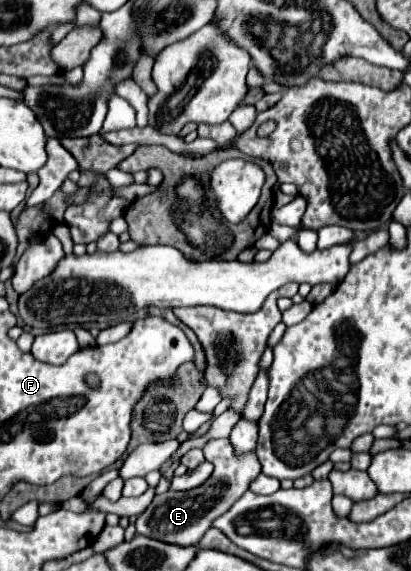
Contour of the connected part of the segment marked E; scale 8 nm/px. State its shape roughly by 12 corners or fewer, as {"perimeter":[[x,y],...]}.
{"perimeter":[[209,440],[213,476],[155,496],[137,534],[197,544],[261,474],[253,452]]}

